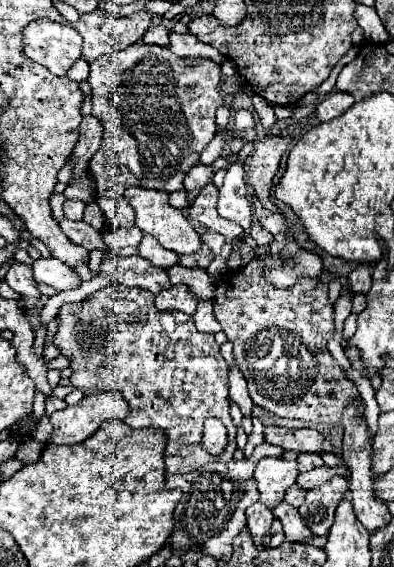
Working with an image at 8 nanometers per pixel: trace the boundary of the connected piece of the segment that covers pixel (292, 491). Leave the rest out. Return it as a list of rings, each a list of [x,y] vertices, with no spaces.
[[[294,483],[288,491],[286,491],[286,501],[290,503],[290,505],[294,505],[294,507],[300,507],[302,503],[304,503],[304,495],[306,495],[306,491],[298,485],[298,483]]]

